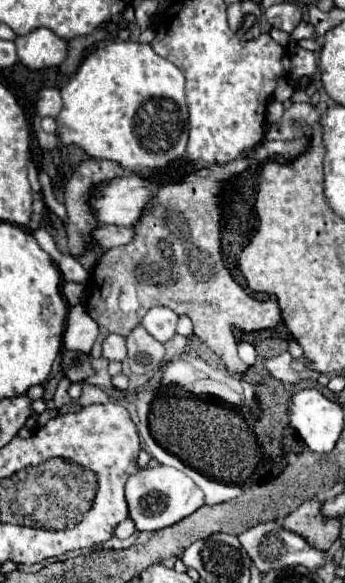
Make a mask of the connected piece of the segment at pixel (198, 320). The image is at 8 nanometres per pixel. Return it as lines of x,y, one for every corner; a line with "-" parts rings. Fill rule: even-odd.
305,135
293,141
265,141
251,159
203,167
185,175
179,183
165,183
135,225
135,239
129,245
109,249
99,267
91,273
87,283
87,311
99,325
99,337
91,349
91,357
101,357
101,343
109,333
127,337
129,331
141,323
149,307
163,305
177,315
189,315
194,334
221,357
229,371
243,373
247,365
237,355
237,339
231,327
247,333
275,329
281,323
281,309
275,298
255,301
229,275
221,257
221,195
225,193
225,187
235,177
243,175
253,163
265,161
273,155
297,157
305,153
305,147
309,147
309,137
-
173,265
181,265
177,267
177,275
173,275
-
205,305
215,307
231,327

